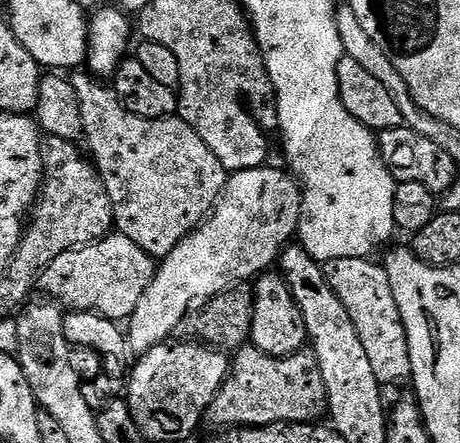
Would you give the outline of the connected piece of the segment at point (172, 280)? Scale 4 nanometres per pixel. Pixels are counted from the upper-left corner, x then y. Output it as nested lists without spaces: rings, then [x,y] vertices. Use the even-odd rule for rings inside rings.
[[[264,164],[234,171],[228,177],[211,213],[169,252],[169,256],[162,258],[149,288],[145,288],[145,296],[141,296],[137,308],[133,308],[125,326],[132,355],[144,354],[168,341],[182,320],[184,323],[192,313],[195,298],[215,298],[258,278],[278,263],[280,254],[296,237],[299,218],[303,215],[302,189],[298,181],[283,170]]]

